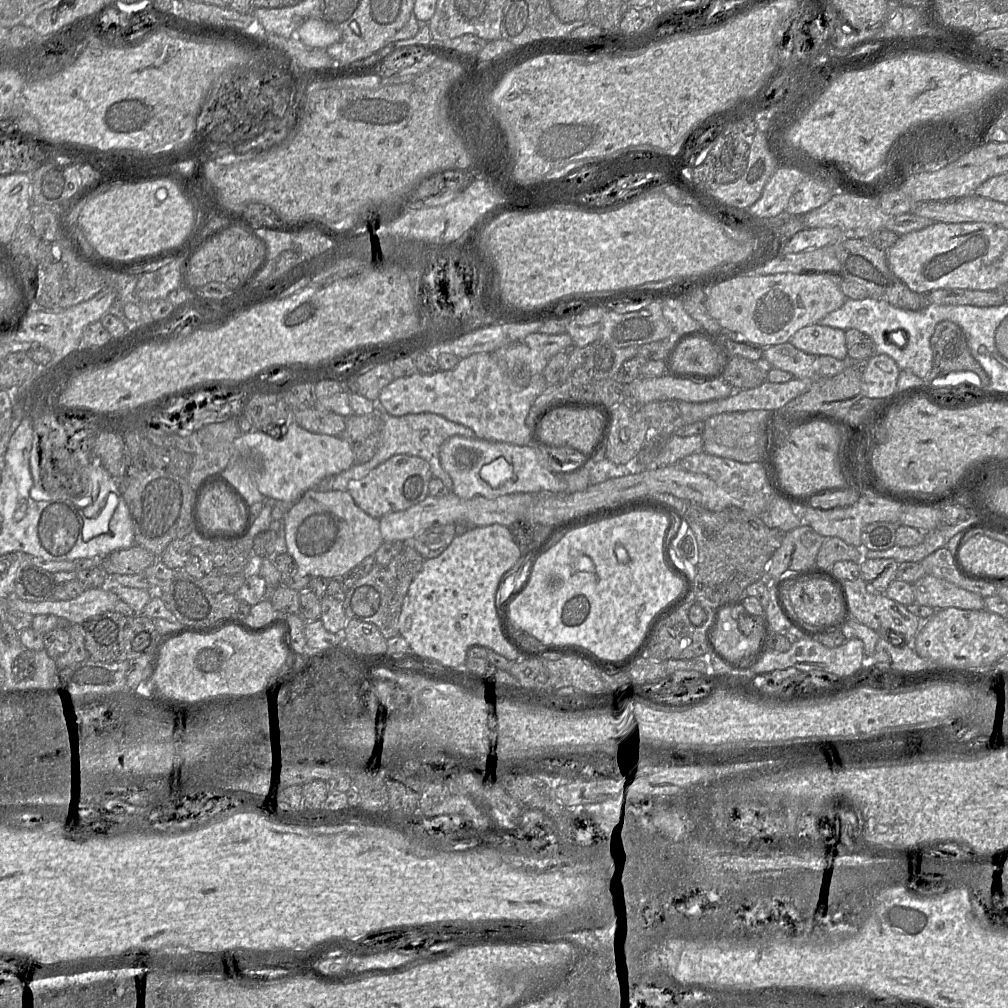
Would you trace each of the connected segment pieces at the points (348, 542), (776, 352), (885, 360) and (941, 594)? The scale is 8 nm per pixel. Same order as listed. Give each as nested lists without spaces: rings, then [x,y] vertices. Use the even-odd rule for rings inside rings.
[[[316,488],[307,490],[284,514],[286,552],[293,558],[301,574],[310,577],[340,579],[384,542],[379,528],[379,518],[365,513],[346,491],[322,492]]]
[[[789,341],[764,348],[765,358],[774,369],[783,370],[798,379],[815,379],[819,376],[818,356],[807,354]]]
[[[875,354],[863,365],[863,397],[883,399],[897,390],[900,369],[891,357],[886,354]]]
[[[924,575],[912,584],[915,603],[934,609],[960,608],[984,610],[985,601],[980,595],[967,591],[946,580]]]

